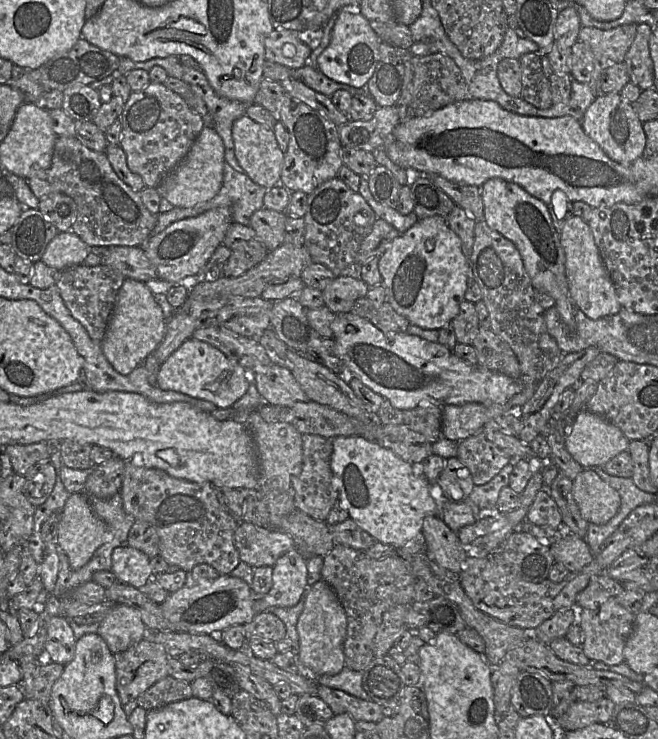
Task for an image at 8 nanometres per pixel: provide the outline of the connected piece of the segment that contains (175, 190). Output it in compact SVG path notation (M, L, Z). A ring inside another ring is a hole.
M205 125L189 152L158 187L162 197L174 207L190 208L214 198L221 189L224 177L225 146L213 127Z

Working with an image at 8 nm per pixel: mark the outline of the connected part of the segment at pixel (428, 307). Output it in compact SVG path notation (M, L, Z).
M445 218L419 219L379 257L378 269L381 285L386 289L386 300L411 325L440 330L458 315L467 290L470 266L462 252L460 239L448 227Z

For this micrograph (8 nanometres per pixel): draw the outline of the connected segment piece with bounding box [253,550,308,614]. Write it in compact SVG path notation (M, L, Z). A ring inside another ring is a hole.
M290 550L282 555L272 568L273 584L270 591L255 597L253 607L256 614L269 612L271 607L293 607L307 589L306 557L298 550Z

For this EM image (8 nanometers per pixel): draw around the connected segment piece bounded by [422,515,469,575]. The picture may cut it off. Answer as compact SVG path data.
M438 515L427 516L423 520L422 533L427 554L440 566L458 575L469 553L457 533Z

